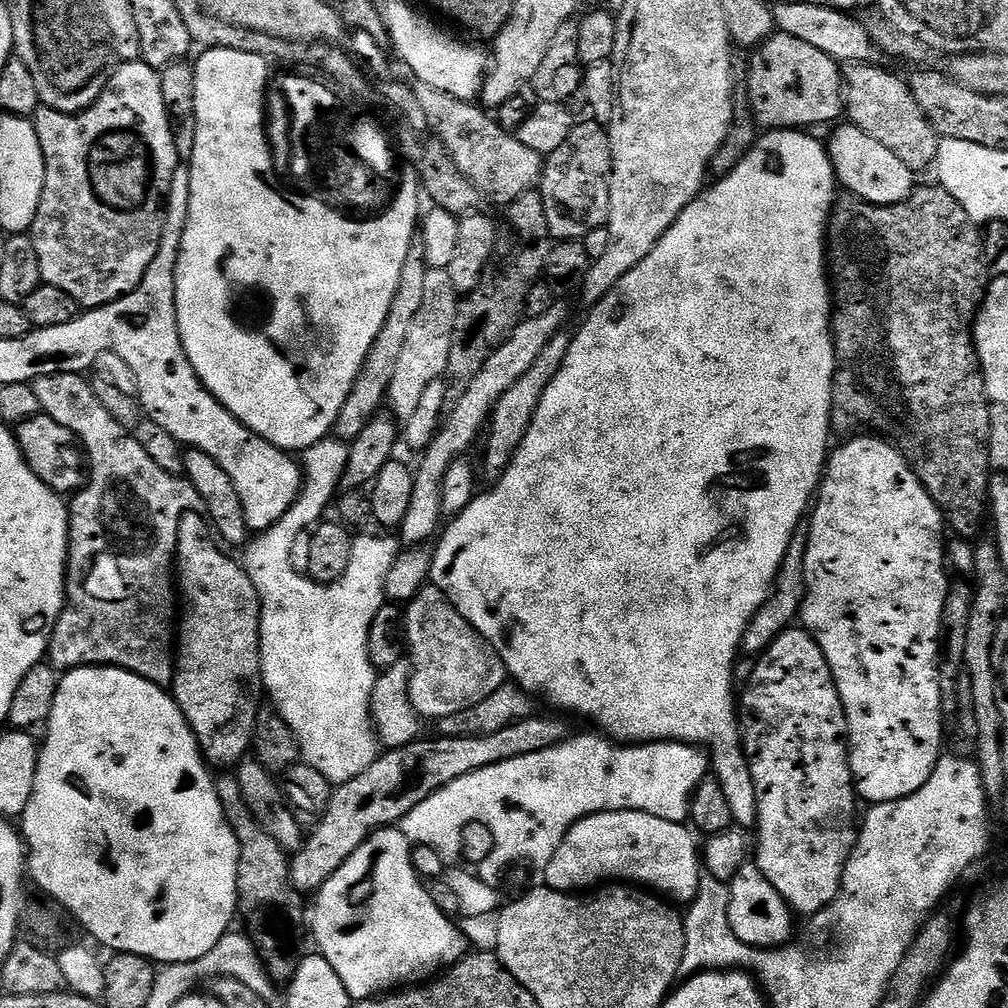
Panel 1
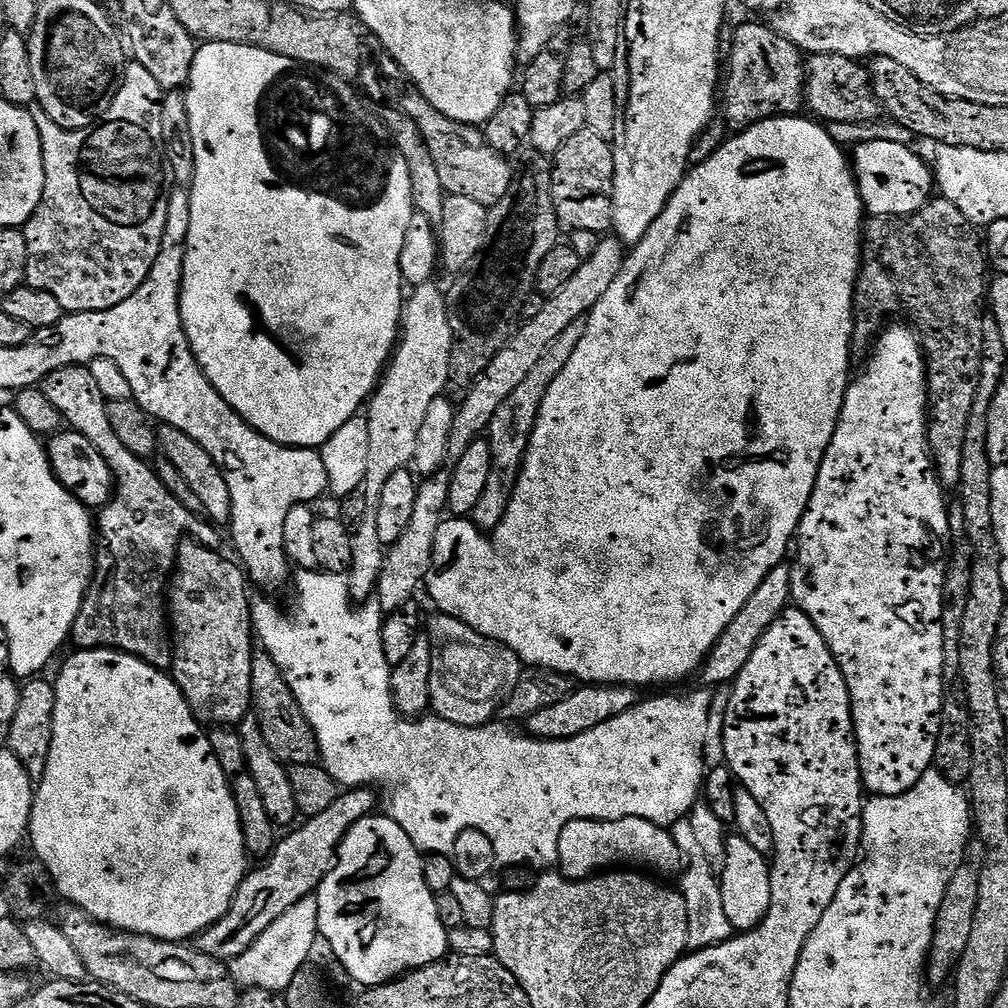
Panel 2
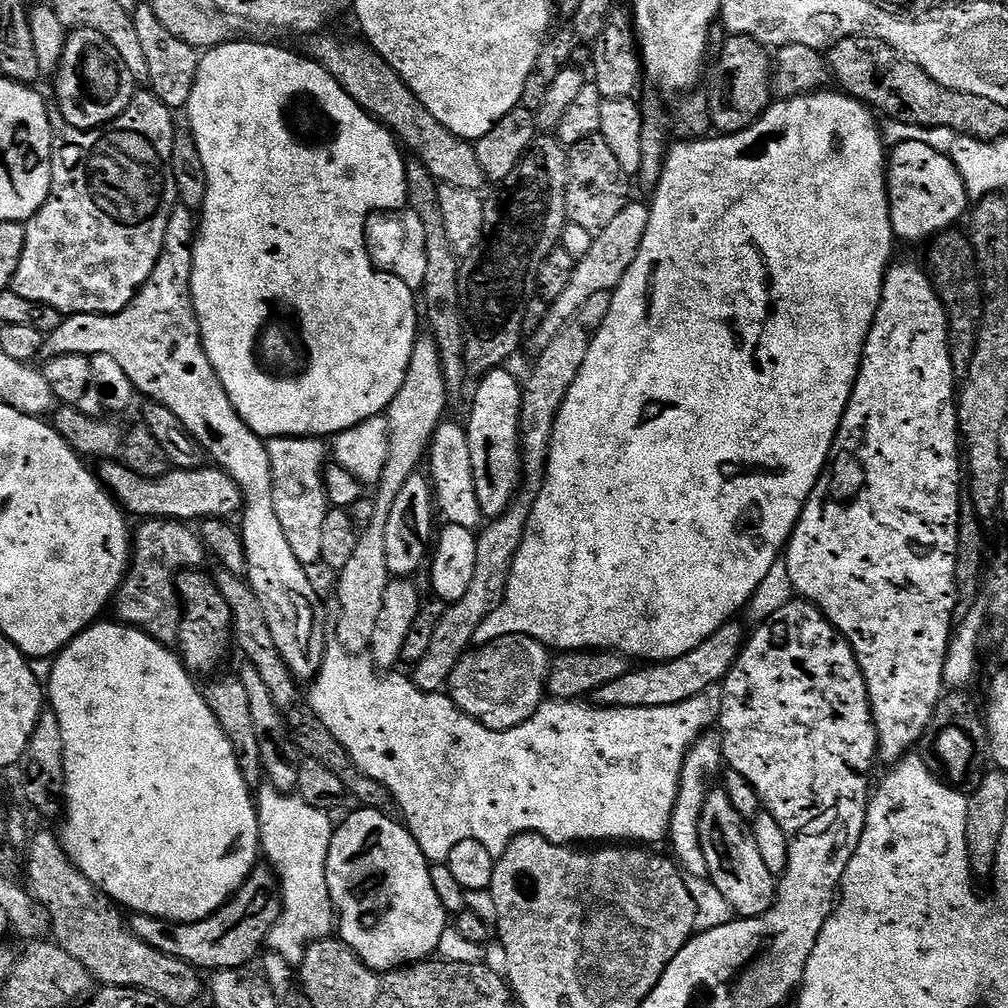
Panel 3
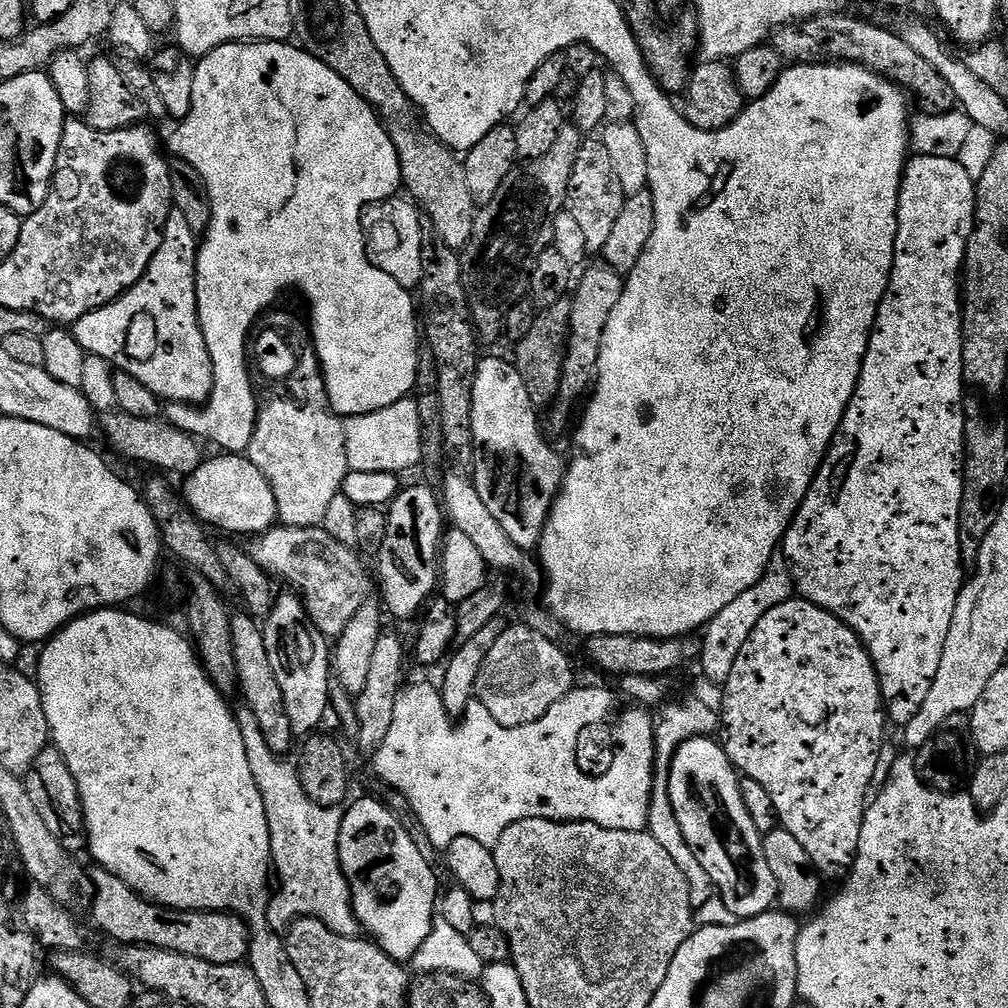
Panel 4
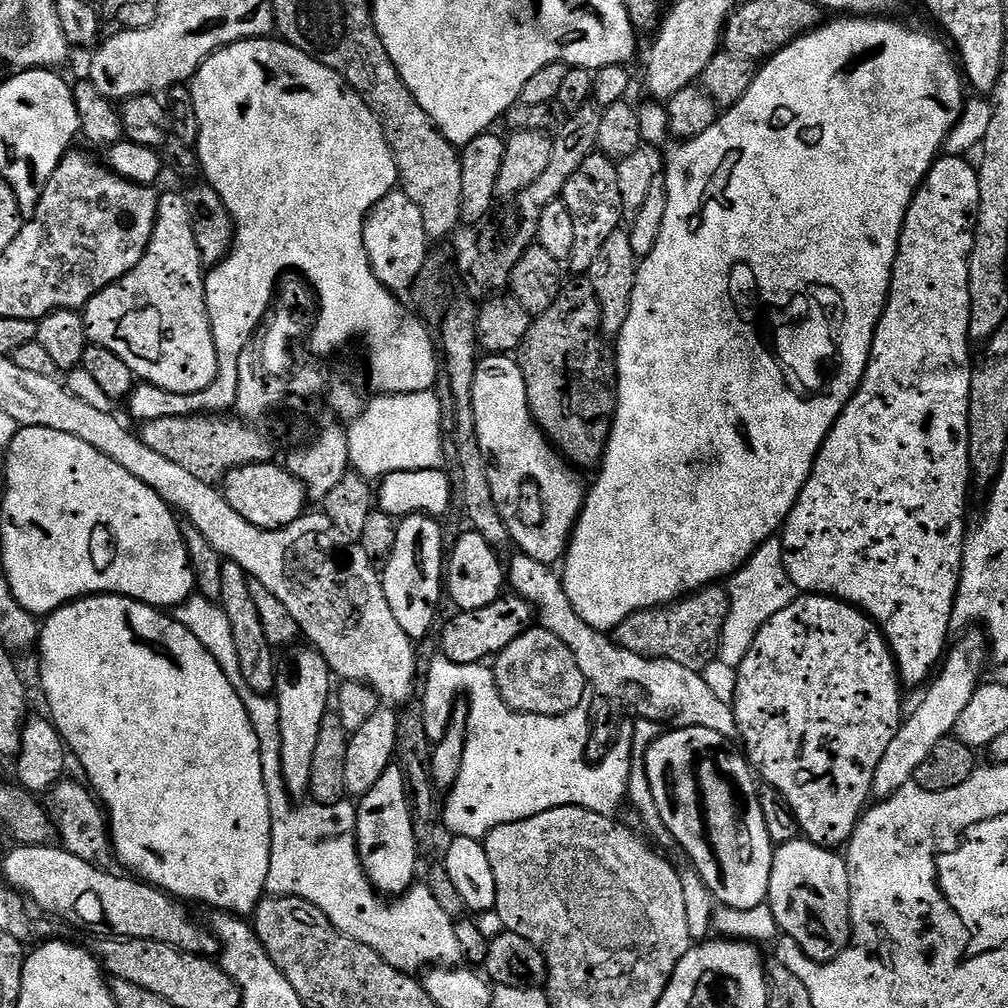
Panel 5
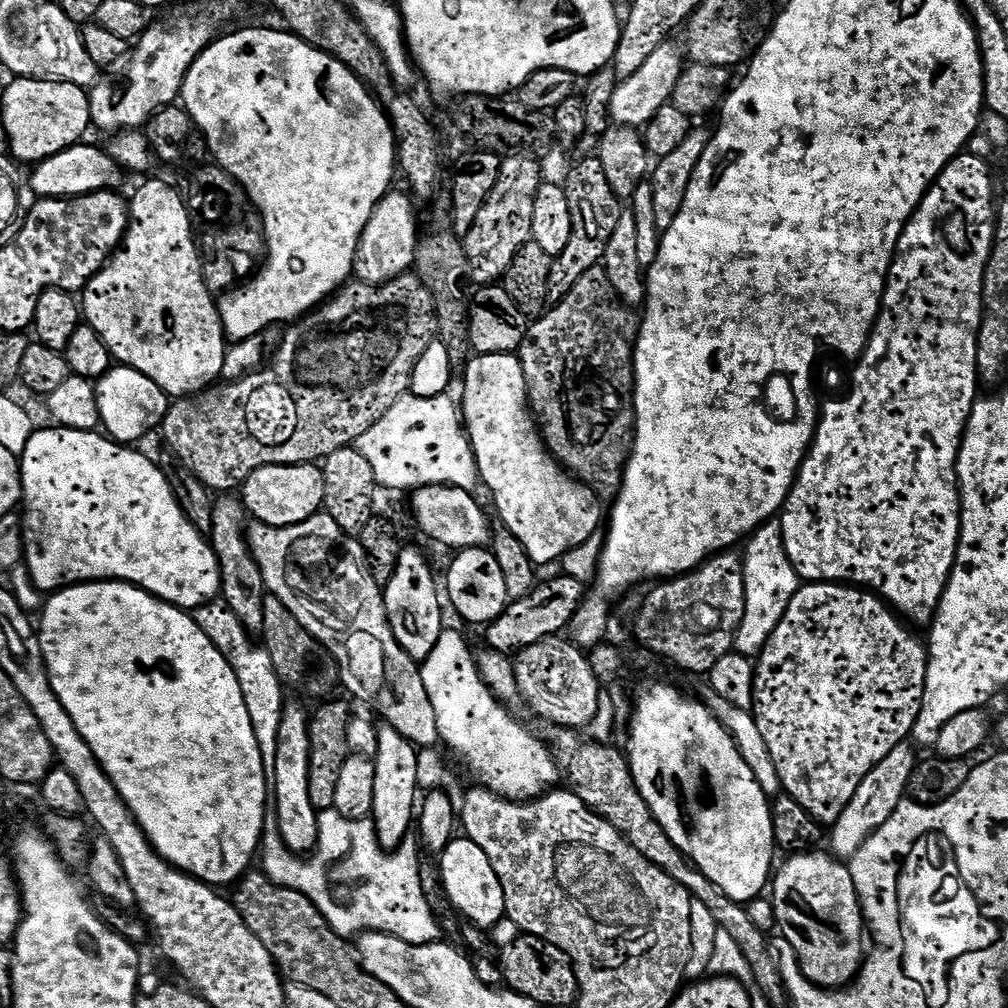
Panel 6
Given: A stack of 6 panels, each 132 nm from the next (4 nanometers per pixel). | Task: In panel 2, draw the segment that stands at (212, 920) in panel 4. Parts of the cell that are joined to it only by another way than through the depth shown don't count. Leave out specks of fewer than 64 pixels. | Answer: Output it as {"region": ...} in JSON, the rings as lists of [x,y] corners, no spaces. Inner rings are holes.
{"region":[[[371,787],[349,788],[341,791],[333,804],[322,814],[307,817],[299,826],[293,827],[289,836],[281,835],[271,856],[263,861],[264,868],[256,868],[245,875],[238,886],[236,897],[228,907],[228,913],[216,924],[210,925],[198,937],[198,947],[210,958],[229,962],[240,954],[281,918],[299,900],[311,897],[328,876],[334,857],[346,834],[358,821],[377,811],[376,796]]]}

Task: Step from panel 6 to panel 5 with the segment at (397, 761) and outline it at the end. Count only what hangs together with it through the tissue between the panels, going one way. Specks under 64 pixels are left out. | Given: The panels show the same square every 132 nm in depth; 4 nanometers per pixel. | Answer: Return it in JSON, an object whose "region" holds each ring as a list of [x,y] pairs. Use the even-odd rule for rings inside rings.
{"region":[[[399,766],[388,768],[386,774],[378,778],[374,790],[359,797],[356,809],[356,849],[360,855],[360,864],[372,887],[388,898],[403,896],[413,887],[415,880],[412,879],[416,876],[418,839],[411,826],[407,786],[408,781]]]}

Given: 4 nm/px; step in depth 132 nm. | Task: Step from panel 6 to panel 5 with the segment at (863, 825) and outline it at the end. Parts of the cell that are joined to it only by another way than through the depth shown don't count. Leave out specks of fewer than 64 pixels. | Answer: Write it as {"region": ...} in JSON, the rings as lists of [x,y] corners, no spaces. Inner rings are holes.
{"region":[[[968,630],[961,636],[964,637],[947,649],[939,665],[938,675],[923,693],[919,709],[901,723],[900,729],[894,734],[894,742],[890,742],[886,754],[882,754],[882,762],[878,762],[878,770],[874,770],[872,779],[873,797],[893,796],[898,789],[910,783],[918,766],[922,766],[922,762],[930,758],[930,750],[934,750],[938,742],[949,739],[955,733],[962,710],[966,710],[970,698],[974,698],[982,683],[980,675],[984,672],[984,663],[989,663],[990,660],[990,645],[983,631]]]}

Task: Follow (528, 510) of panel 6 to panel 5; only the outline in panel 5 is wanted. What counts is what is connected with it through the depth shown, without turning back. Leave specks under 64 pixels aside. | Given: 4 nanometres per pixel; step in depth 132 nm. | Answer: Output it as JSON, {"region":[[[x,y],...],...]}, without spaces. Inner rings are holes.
{"region":[[[488,354],[477,363],[472,405],[478,442],[482,446],[484,457],[488,460],[490,494],[494,494],[494,506],[498,506],[502,522],[506,522],[506,530],[510,530],[513,545],[523,555],[534,558],[534,562],[555,565],[556,559],[559,556],[561,559],[567,553],[572,539],[572,529],[576,527],[576,519],[584,508],[586,484],[580,481],[581,473],[560,455],[548,437],[540,431],[527,404],[526,383],[523,381],[522,370],[511,355]]]}

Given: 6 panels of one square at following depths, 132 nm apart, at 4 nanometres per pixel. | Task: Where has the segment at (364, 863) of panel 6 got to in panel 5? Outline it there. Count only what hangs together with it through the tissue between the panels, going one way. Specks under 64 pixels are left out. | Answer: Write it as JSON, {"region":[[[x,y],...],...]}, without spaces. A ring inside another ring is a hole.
{"region":[[[193,594],[187,600],[176,605],[174,619],[222,666],[222,674],[230,678],[238,698],[242,698],[242,706],[246,706],[246,714],[250,718],[250,726],[254,726],[254,734],[258,734],[258,746],[262,758],[262,778],[266,782],[266,798],[270,802],[270,822],[272,823],[272,841],[270,842],[270,874],[266,878],[268,887],[267,895],[275,898],[277,896],[293,896],[299,900],[310,902],[330,918],[330,922],[342,934],[370,946],[390,966],[394,966],[400,972],[409,974],[419,973],[421,970],[431,969],[433,966],[456,966],[464,960],[462,946],[458,946],[458,934],[453,917],[438,906],[438,898],[434,898],[431,887],[413,886],[403,896],[395,897],[391,903],[382,899],[381,893],[372,887],[364,867],[360,864],[360,855],[356,849],[356,809],[357,805],[351,799],[345,798],[336,804],[317,804],[315,802],[304,802],[301,808],[295,808],[294,800],[289,795],[287,784],[283,780],[282,772],[282,726],[280,725],[280,707],[275,695],[263,696],[255,693],[248,685],[248,678],[242,674],[242,667],[239,665],[237,647],[234,646],[233,631],[230,628],[230,621],[226,618],[226,610],[217,601],[210,600],[202,595]]]}

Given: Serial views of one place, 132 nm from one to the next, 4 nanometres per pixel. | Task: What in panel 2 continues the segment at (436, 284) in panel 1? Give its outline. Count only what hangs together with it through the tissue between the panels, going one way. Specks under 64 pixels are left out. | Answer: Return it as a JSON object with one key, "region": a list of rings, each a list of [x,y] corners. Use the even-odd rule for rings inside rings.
{"region":[[[436,282],[418,284],[411,289],[402,313],[402,331],[398,347],[383,373],[382,379],[367,405],[366,417],[370,432],[370,456],[367,484],[363,489],[364,518],[352,538],[352,566],[347,575],[353,599],[364,602],[377,591],[380,571],[384,565],[386,545],[378,538],[377,506],[381,491],[389,487],[392,475],[403,472],[415,457],[418,430],[422,418],[430,410],[434,398],[445,395],[452,378],[452,327],[445,289]]]}

